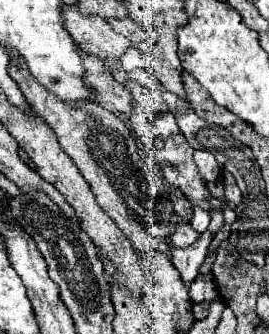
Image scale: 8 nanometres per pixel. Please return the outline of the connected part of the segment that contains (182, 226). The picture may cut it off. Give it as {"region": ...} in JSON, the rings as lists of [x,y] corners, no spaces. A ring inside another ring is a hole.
{"region":[[[179,221],[177,223],[177,231],[171,235],[171,243],[175,247],[187,247],[187,245],[193,245],[197,241],[199,233],[191,227],[189,221]]]}

